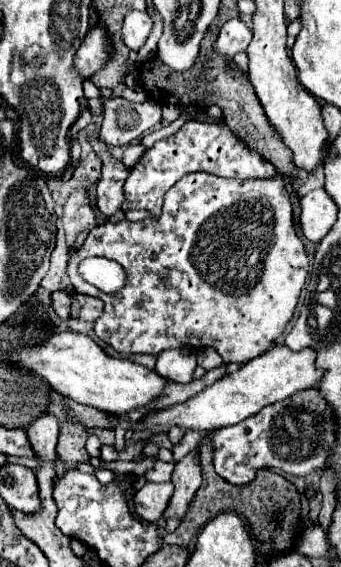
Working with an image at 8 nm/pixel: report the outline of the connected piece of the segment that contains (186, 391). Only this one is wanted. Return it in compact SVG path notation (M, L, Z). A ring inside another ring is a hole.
M226 364L208 370L202 378L194 378L188 384L170 384L168 390L164 390L164 398L160 398L160 402L156 402L156 404L158 404L158 408L168 408L178 402L186 402L188 398L196 396L200 390L212 386L212 382L220 380L224 374L226 374Z

